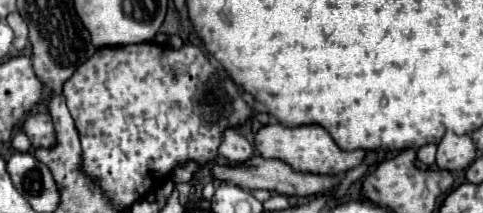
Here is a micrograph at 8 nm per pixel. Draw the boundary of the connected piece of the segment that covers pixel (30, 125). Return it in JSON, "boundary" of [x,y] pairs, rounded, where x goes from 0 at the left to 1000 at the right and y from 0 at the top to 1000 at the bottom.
{"boundary":[[[79,526],[79,535],[62,535],[54,554],[54,573],[46,582],[46,610],[70,695],[116,685],[116,620],[112,620],[108,582],[95,582],[95,573],[99,563],[91,563],[91,535]]]}

